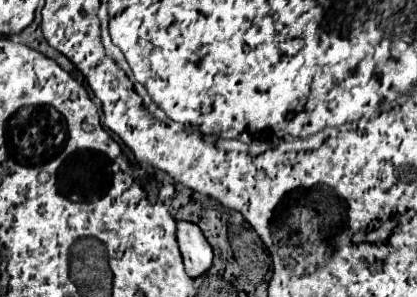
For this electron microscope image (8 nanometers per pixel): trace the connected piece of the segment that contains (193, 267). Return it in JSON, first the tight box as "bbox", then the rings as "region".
{"bbox":[176,221,214,279],"region":[[[178,221],[176,225],[178,225],[178,245],[180,245],[186,273],[192,279],[196,279],[212,267],[212,257],[214,257],[212,247],[208,245],[198,225],[184,223],[184,221]]]}

